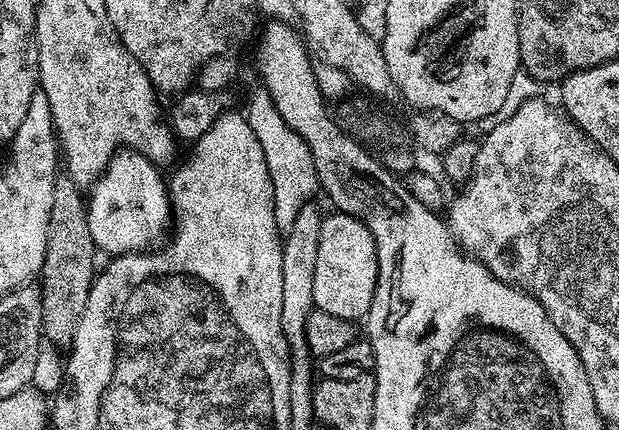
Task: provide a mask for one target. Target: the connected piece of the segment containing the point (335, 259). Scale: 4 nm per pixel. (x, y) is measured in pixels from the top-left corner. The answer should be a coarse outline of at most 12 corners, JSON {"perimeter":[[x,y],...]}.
{"perimeter":[[345,212],[322,219],[318,312],[368,317],[377,285],[371,230]]}

